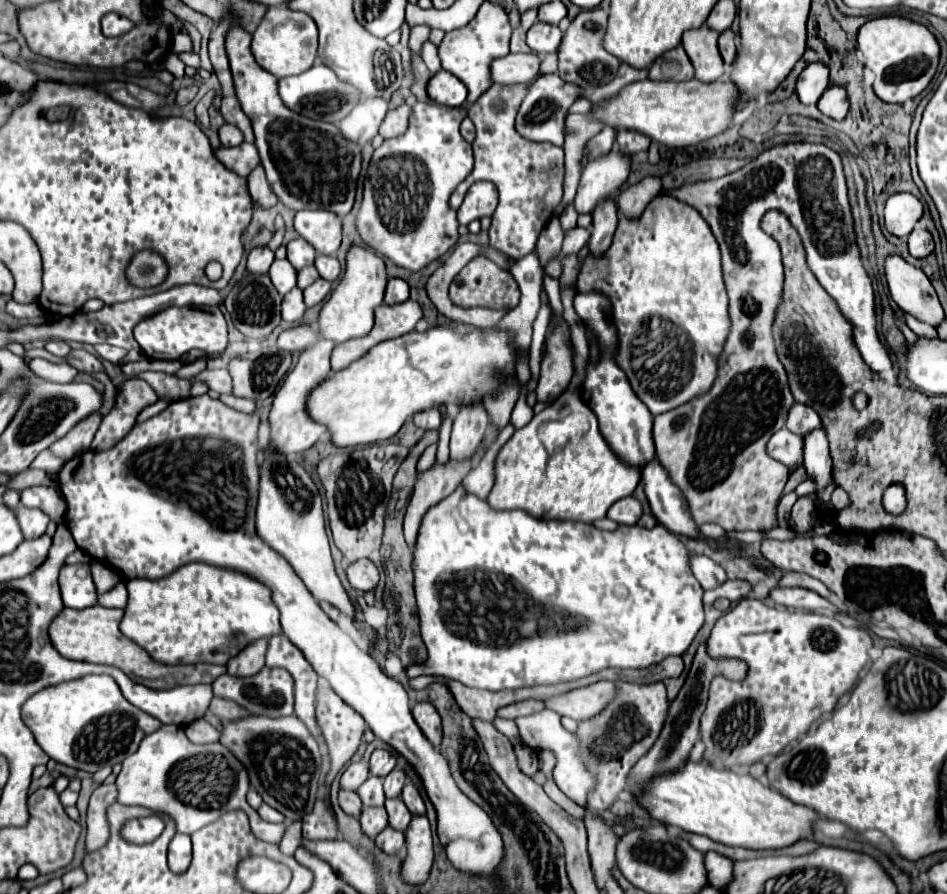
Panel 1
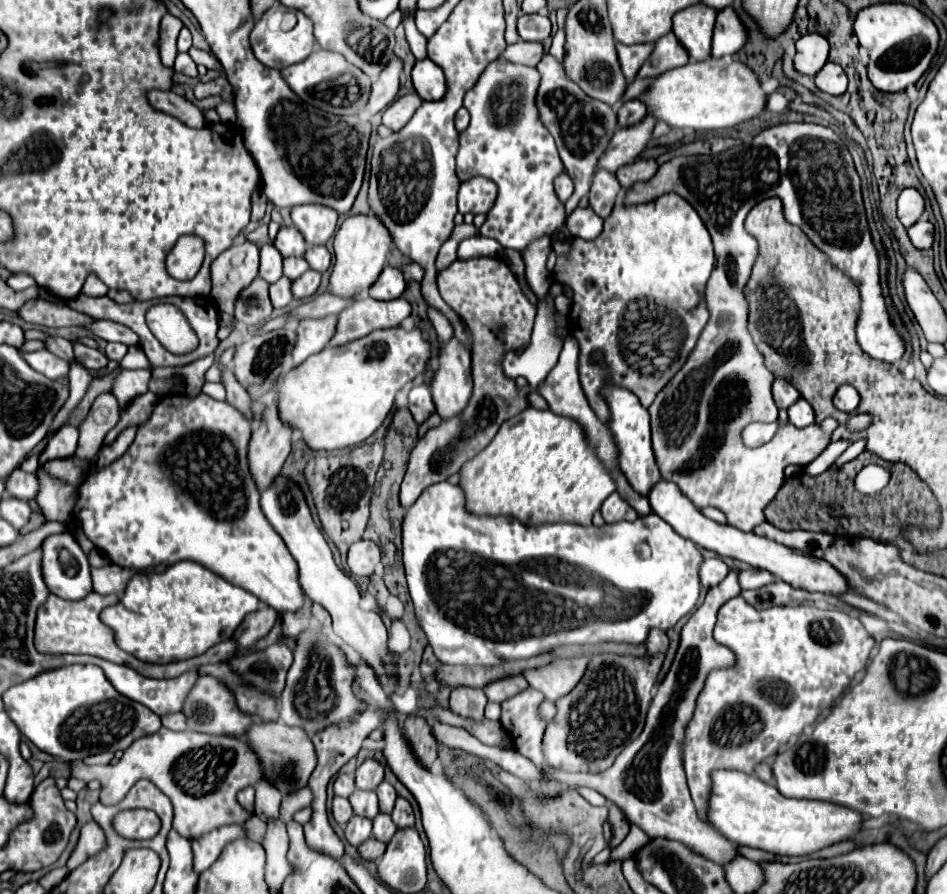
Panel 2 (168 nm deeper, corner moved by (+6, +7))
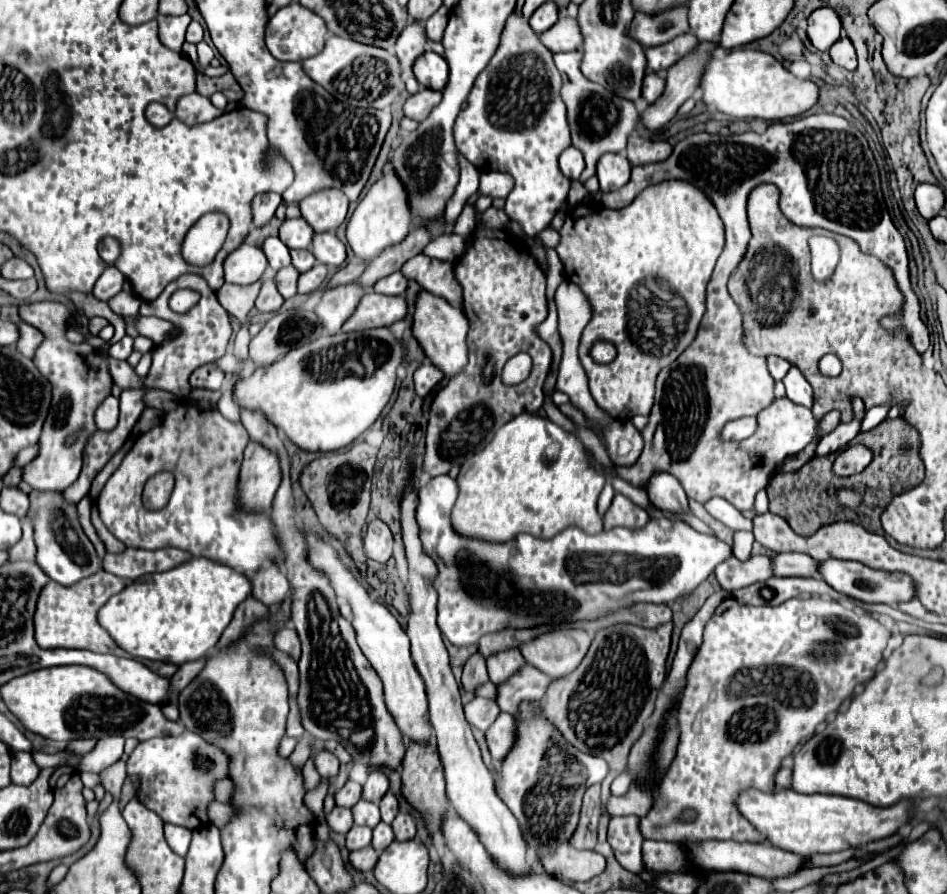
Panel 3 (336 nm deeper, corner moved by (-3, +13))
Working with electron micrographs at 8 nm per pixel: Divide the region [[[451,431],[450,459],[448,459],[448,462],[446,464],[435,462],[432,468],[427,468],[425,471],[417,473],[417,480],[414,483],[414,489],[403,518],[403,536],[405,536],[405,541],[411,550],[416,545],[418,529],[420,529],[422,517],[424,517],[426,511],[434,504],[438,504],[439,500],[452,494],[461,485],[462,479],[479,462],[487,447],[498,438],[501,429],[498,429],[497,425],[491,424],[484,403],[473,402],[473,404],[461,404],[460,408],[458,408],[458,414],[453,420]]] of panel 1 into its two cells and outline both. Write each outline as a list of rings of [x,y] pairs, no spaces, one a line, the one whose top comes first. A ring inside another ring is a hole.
[[[484,403],[461,404],[453,420],[449,444],[449,456],[453,460],[464,460],[481,450],[489,423]]]
[[[489,423],[481,450],[478,451],[474,457],[469,457],[469,459],[464,460],[453,460],[450,458],[446,464],[435,462],[432,468],[427,468],[425,471],[417,473],[417,480],[416,483],[414,483],[414,489],[409,498],[409,503],[403,518],[403,536],[405,536],[405,541],[411,550],[414,549],[416,545],[418,529],[420,529],[422,517],[424,517],[426,511],[434,504],[438,504],[439,500],[452,494],[452,492],[461,485],[462,479],[464,479],[466,475],[468,475],[468,472],[479,462],[480,458],[484,455],[484,451],[487,450],[487,447],[495,442],[494,440],[498,438],[500,431],[501,429],[498,429],[497,425]]]

